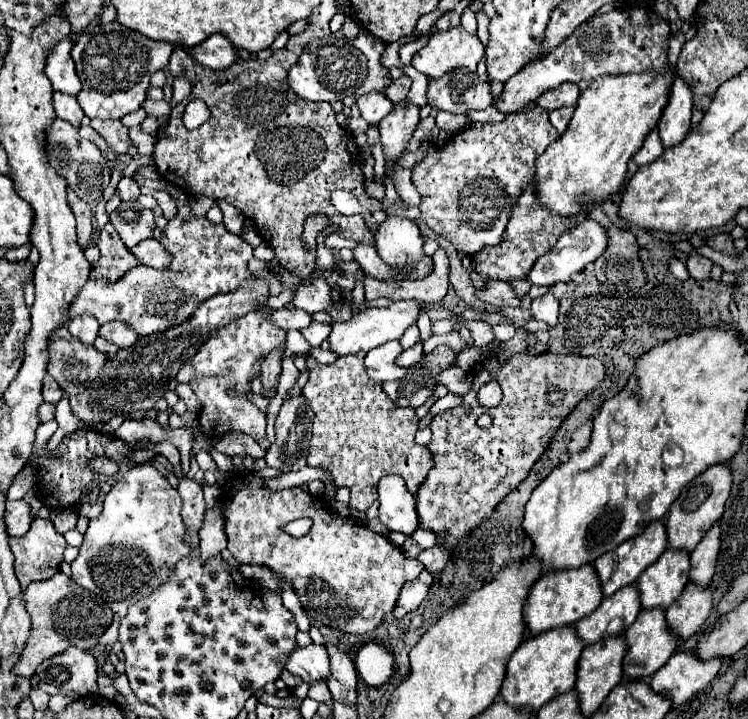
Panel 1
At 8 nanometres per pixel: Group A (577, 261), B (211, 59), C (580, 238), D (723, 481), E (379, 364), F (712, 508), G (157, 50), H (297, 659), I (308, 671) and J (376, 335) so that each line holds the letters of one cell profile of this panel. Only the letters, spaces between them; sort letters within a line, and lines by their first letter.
A C
B
D F
E
G
H I
J

